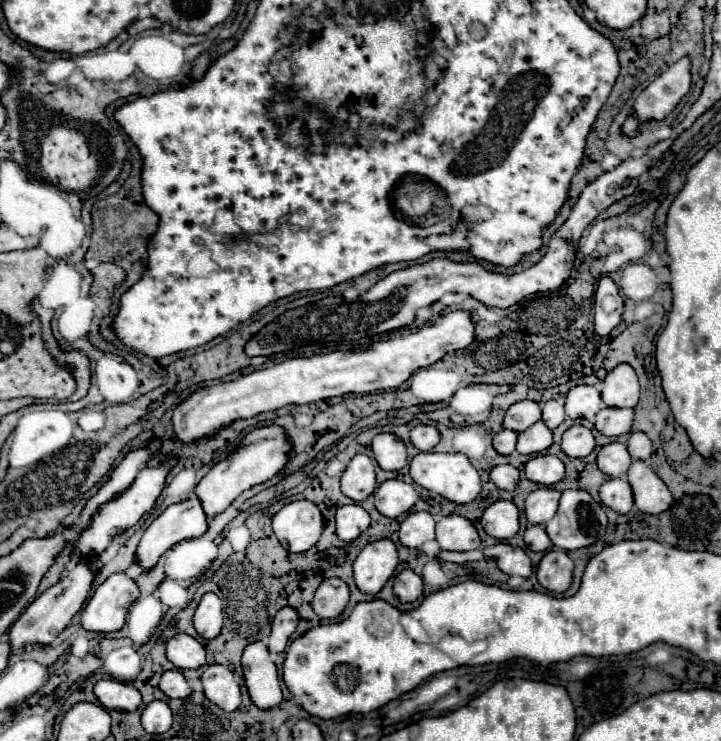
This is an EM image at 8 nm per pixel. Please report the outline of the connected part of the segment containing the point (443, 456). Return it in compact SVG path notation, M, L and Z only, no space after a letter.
M432 451L418 453L410 463L410 475L418 485L426 487L432 493L442 495L444 499L448 499L452 503L470 503L478 497L478 493L482 489L478 471L472 467L468 457L460 455L460 453L432 453Z

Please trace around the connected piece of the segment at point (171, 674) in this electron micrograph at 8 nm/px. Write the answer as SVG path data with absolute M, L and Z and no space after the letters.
M166 671L158 683L160 691L170 697L170 699L186 699L192 691L188 687L188 681L184 679L184 675L180 671Z

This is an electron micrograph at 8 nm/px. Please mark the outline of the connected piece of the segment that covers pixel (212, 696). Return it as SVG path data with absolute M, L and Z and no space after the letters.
M208 665L202 673L204 695L208 701L216 703L224 711L236 711L240 707L240 685L236 683L232 671L224 665Z

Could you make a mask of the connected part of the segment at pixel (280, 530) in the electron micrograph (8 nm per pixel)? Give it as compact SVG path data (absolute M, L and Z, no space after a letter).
M306 499L284 505L272 517L274 535L290 553L304 553L314 547L322 535L322 527L324 517L320 509Z

